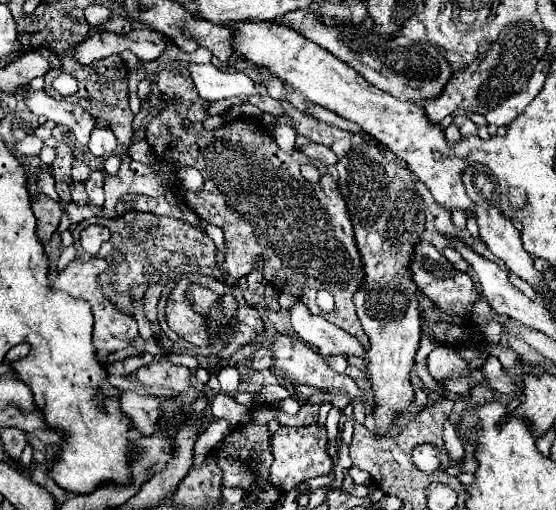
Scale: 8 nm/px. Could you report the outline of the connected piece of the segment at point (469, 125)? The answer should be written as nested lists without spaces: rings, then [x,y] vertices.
[[[463,114],[455,116],[455,120],[453,120],[453,122],[459,126],[459,132],[461,132],[461,136],[463,136],[463,138],[467,138],[467,136],[475,136],[475,134],[477,134],[477,130],[479,130],[479,126],[477,126],[473,120],[469,120],[467,116],[463,116]]]

